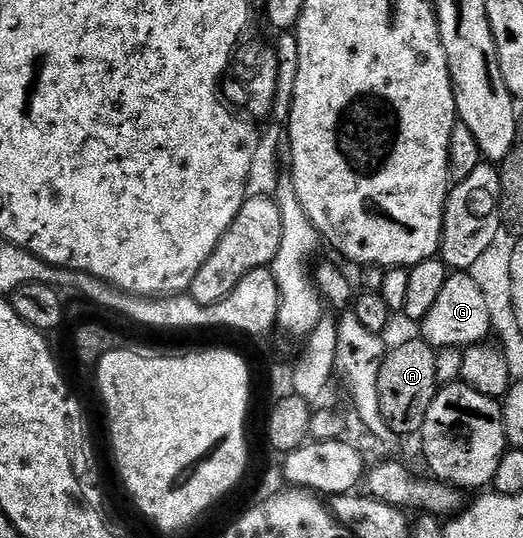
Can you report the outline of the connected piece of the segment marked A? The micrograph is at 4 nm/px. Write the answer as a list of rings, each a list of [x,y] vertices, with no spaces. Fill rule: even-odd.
[[[421,338],[406,340],[398,349],[387,351],[379,374],[380,414],[395,437],[421,433],[424,418],[438,392],[438,360],[431,347]]]

